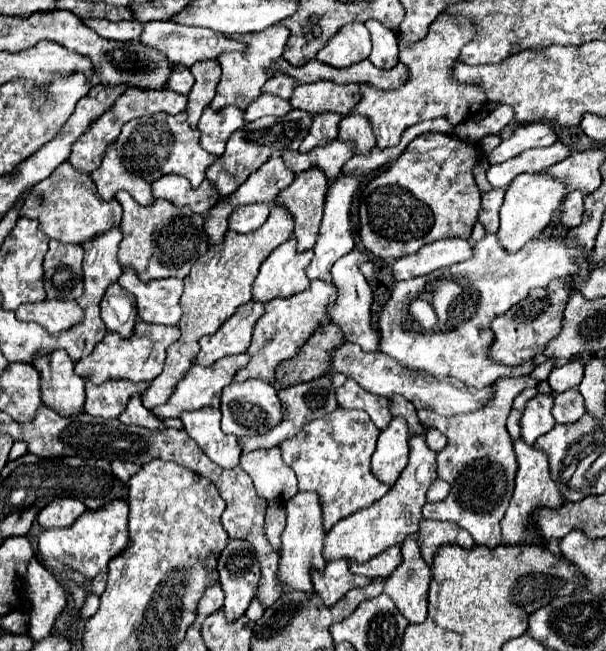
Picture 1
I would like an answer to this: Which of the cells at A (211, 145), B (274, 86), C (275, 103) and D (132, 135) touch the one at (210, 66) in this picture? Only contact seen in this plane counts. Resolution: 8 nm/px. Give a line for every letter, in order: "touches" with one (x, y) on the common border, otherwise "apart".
A: touches (201, 115)
B: apart
C: apart
D: touches (188, 122)

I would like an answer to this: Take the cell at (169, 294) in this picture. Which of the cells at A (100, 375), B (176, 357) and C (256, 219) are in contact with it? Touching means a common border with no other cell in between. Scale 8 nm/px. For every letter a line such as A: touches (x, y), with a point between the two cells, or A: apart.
A: touches (157, 323)
B: touches (180, 304)
C: apart

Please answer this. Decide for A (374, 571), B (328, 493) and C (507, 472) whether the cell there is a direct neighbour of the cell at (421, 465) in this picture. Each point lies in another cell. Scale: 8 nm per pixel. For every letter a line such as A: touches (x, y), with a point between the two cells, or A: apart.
A: touches (375, 555)
B: touches (357, 511)
C: touches (436, 465)

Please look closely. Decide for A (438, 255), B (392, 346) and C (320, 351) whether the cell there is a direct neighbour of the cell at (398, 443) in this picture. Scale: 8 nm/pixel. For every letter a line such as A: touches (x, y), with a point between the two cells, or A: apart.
A: apart
B: apart
C: apart

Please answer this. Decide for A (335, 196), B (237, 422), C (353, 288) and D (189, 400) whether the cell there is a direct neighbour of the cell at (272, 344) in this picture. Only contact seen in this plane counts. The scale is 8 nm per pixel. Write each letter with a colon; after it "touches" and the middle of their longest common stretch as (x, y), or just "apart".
A: touches (321, 280)
B: touches (254, 378)
C: touches (333, 301)
D: touches (242, 367)

